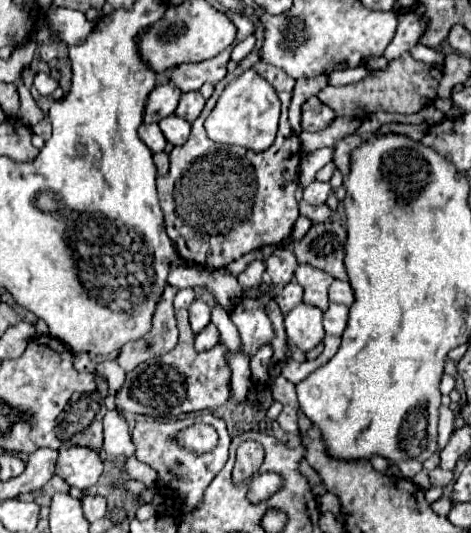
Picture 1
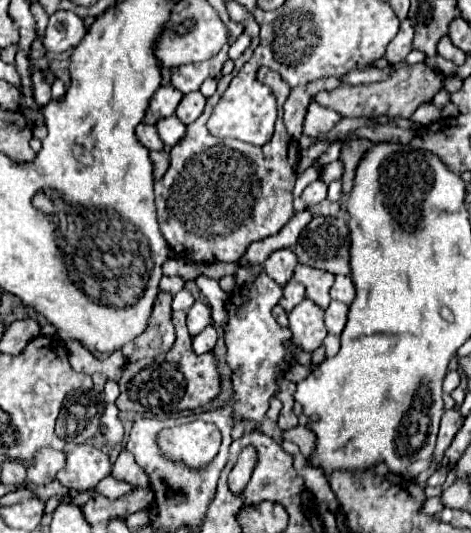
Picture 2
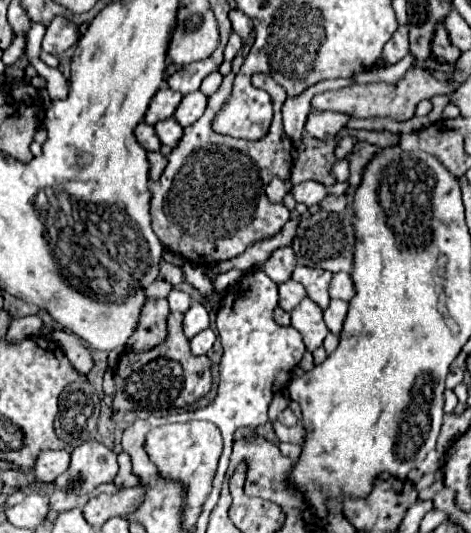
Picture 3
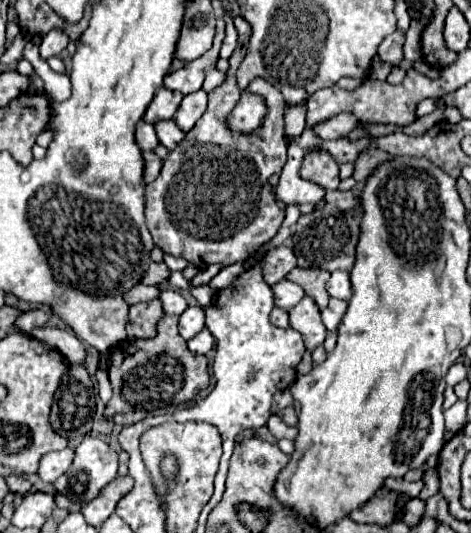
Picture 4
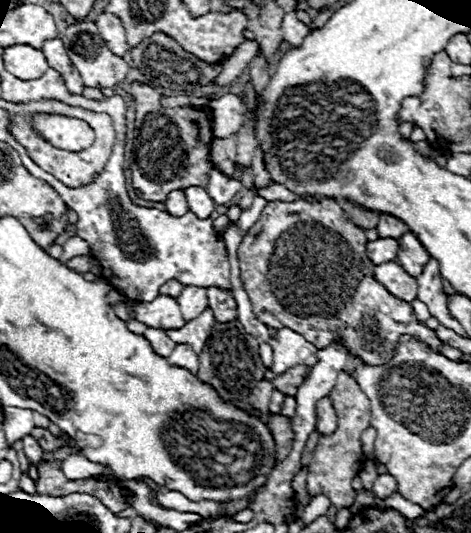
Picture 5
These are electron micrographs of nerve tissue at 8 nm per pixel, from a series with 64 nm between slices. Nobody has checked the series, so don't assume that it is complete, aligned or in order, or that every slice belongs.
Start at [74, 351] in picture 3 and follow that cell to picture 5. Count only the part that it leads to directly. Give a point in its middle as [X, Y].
[231, 69]

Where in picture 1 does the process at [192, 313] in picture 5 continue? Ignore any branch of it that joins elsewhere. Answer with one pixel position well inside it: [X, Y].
[290, 295]

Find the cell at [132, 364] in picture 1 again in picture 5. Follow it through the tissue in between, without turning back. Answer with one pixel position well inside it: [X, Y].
[221, 154]

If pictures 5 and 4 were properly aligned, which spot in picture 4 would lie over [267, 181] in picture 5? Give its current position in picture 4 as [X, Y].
[145, 267]

